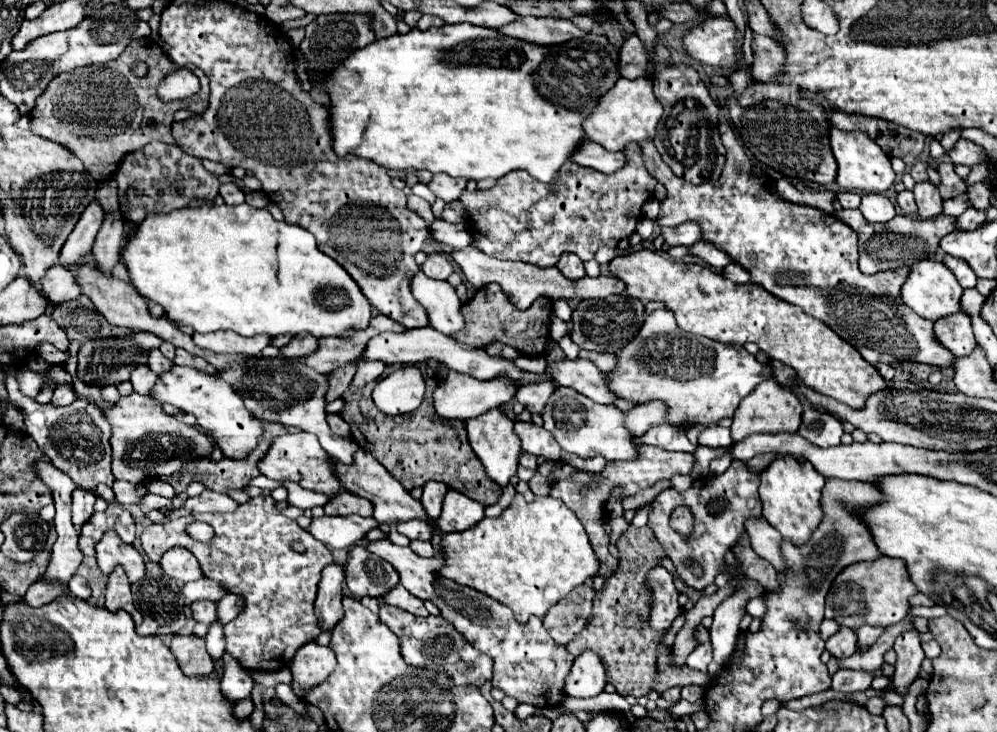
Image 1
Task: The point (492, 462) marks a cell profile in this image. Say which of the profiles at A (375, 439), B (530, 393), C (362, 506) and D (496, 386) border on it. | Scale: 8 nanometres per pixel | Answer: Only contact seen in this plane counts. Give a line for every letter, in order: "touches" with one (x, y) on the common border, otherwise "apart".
A: touches (479, 460)
B: apart
C: apart
D: touches (481, 414)

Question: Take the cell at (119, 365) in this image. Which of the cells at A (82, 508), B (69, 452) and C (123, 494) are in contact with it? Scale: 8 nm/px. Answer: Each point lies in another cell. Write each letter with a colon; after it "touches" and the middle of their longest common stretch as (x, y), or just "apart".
A: apart
B: apart
C: apart

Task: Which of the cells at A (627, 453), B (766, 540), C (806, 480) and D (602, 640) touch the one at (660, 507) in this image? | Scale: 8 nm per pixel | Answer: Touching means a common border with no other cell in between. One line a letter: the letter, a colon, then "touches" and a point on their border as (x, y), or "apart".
A: apart
B: touches (748, 519)
C: touches (758, 494)
D: touches (657, 540)

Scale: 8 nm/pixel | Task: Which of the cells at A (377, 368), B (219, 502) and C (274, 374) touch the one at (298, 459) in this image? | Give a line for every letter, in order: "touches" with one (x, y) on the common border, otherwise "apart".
A: apart
B: apart
C: touches (318, 442)

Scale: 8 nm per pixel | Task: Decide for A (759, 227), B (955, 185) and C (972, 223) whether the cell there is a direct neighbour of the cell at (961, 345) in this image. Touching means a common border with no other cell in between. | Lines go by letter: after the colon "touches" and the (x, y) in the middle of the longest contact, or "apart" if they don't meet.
A: touches (939, 343)
B: apart
C: apart

